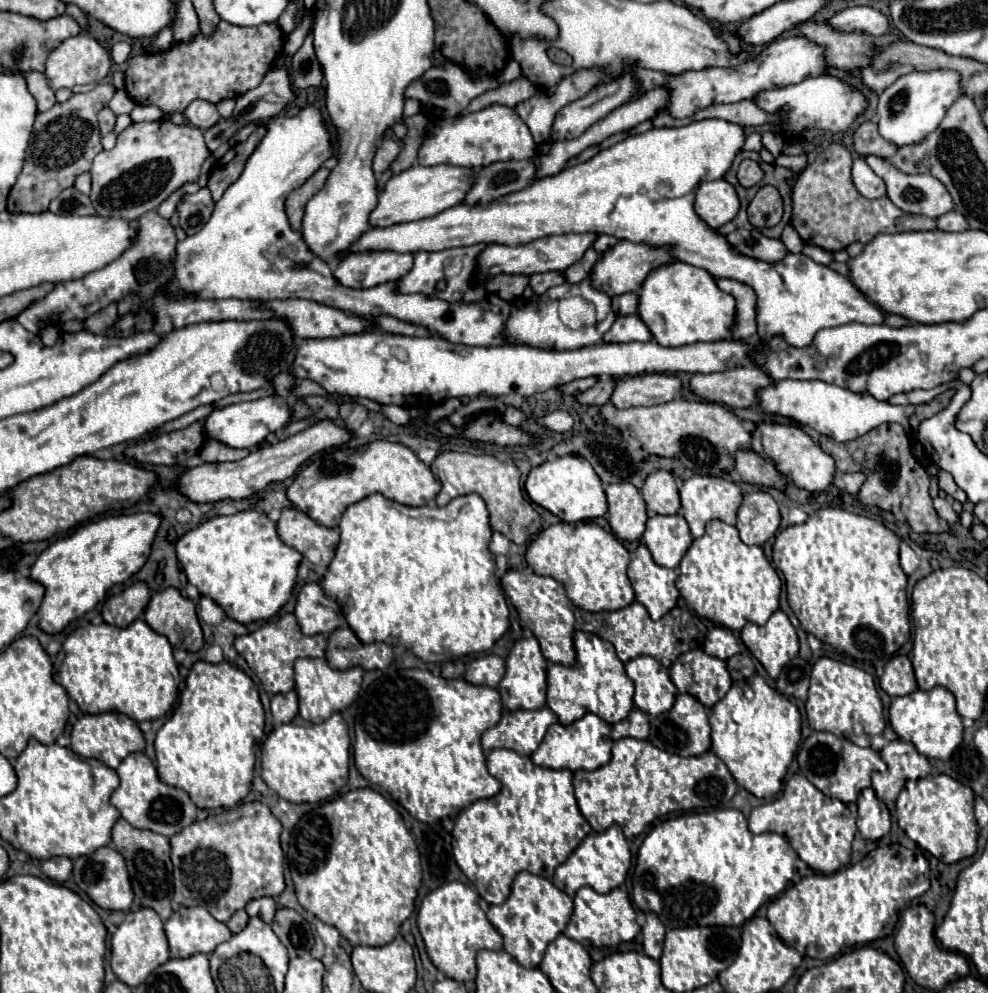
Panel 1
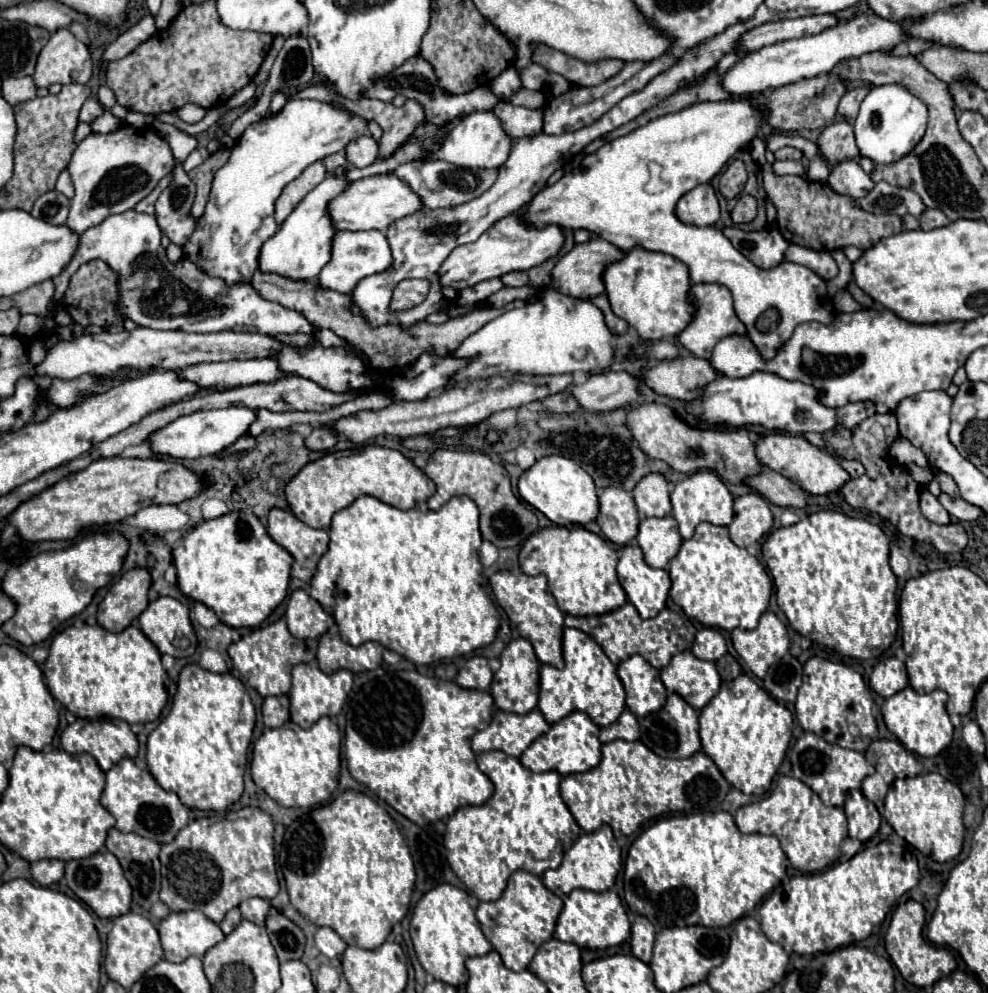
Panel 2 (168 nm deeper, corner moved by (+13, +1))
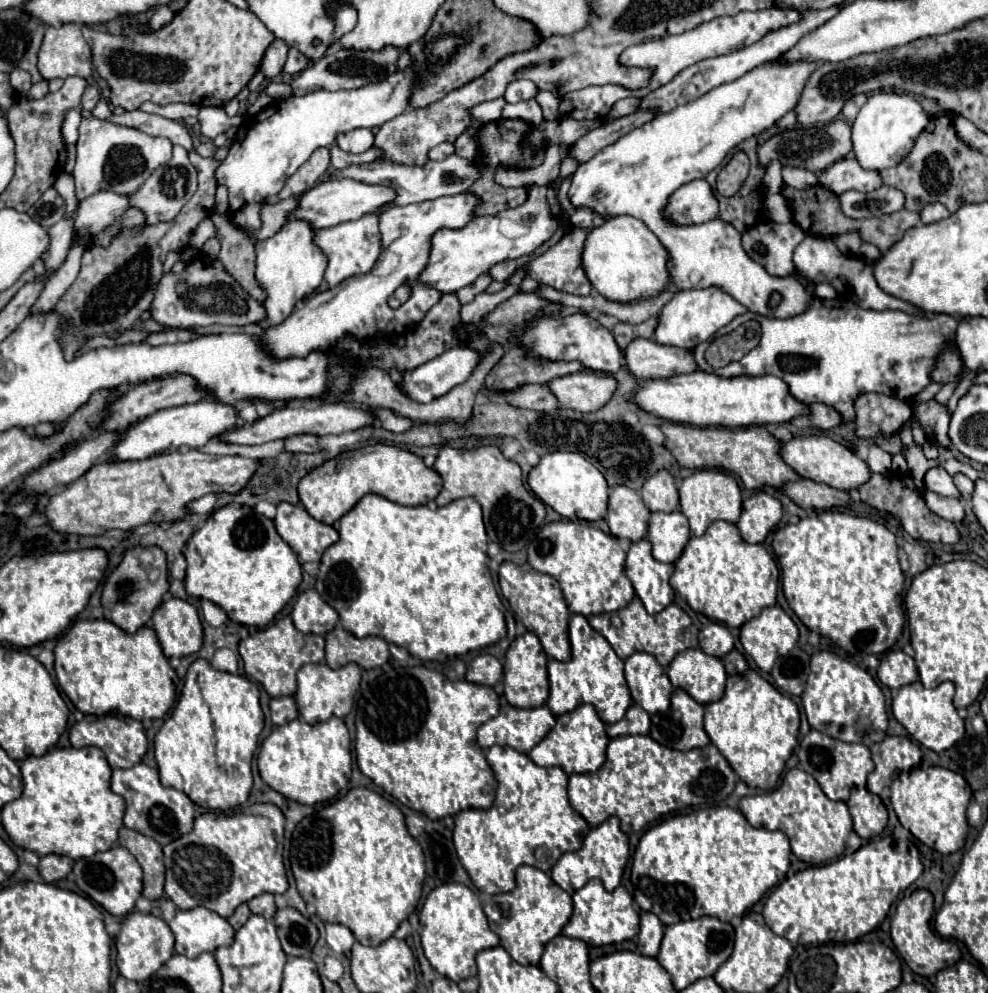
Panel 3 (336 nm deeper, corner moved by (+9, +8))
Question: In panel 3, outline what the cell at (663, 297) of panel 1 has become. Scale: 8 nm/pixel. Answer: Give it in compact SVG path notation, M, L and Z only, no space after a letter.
M617 216L607 218L603 226L593 228L583 250L583 268L589 282L611 302L629 304L657 296L671 284L667 270L669 252L659 238L637 218Z

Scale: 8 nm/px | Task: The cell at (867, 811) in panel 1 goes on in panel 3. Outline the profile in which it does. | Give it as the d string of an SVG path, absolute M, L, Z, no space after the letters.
M853 788L847 806L853 816L853 828L863 840L881 834L887 824L887 808L875 794L871 794L867 788Z

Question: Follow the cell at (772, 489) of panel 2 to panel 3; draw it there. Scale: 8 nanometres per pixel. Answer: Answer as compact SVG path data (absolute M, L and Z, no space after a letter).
M799 478L795 482L785 482L783 488L785 496L793 500L801 508L835 508L835 506L845 506L849 502L849 494L843 490L835 490L827 484L819 484L809 478Z

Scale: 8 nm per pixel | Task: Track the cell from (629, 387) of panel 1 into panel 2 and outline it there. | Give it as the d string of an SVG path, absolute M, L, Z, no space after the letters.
M625 371L591 375L581 385L571 385L569 393L587 411L613 411L639 399L637 379Z

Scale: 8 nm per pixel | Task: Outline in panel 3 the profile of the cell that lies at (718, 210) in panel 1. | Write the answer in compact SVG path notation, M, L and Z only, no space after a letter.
M693 180L673 192L665 214L677 224L703 224L717 218L719 202L707 180Z

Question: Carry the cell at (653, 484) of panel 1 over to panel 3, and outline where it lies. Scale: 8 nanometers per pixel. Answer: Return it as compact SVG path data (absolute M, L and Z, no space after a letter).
M665 470L655 472L649 480L645 480L641 488L641 498L651 512L673 512L679 506L675 480Z

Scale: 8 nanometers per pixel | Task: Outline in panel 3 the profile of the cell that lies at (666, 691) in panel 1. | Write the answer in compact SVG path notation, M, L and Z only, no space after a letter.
M635 652L625 660L625 678L631 698L645 712L665 712L669 708L673 686L661 664L647 652Z

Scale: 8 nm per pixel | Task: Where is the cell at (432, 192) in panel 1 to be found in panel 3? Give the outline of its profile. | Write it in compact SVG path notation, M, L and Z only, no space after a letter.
M351 178L329 180L303 192L299 200L299 208L293 212L293 216L307 220L315 230L321 230L321 228L337 226L341 222L359 220L361 216L367 216L367 214L377 214L383 208L387 208L395 198L397 198L395 188L389 188L383 184L365 184L359 180L351 180Z

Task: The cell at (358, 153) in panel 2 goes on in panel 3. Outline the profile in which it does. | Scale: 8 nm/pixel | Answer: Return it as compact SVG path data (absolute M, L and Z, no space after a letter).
M359 128L359 130L353 130L353 132L347 132L347 134L341 134L337 138L337 146L345 152L351 152L351 154L361 154L361 152L367 152L371 146L373 146L373 132L367 130L367 128Z

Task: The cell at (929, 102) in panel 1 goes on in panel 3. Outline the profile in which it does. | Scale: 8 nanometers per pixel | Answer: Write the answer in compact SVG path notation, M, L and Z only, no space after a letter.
M875 92L867 98L853 122L853 152L857 162L867 170L883 170L899 164L913 148L917 136L927 126L929 116L911 94Z

